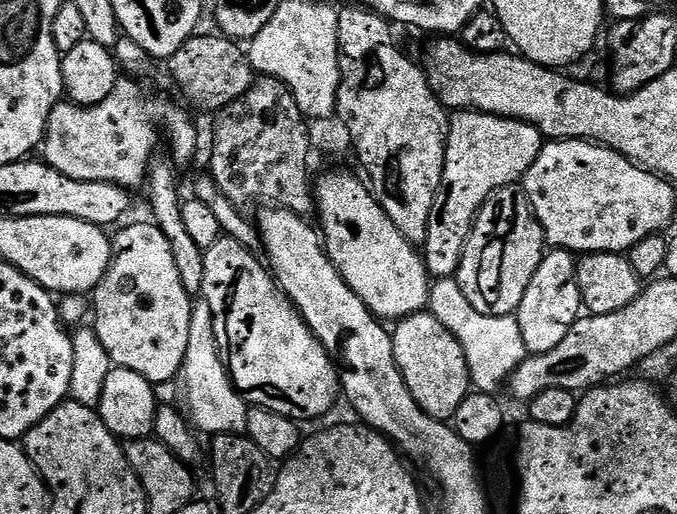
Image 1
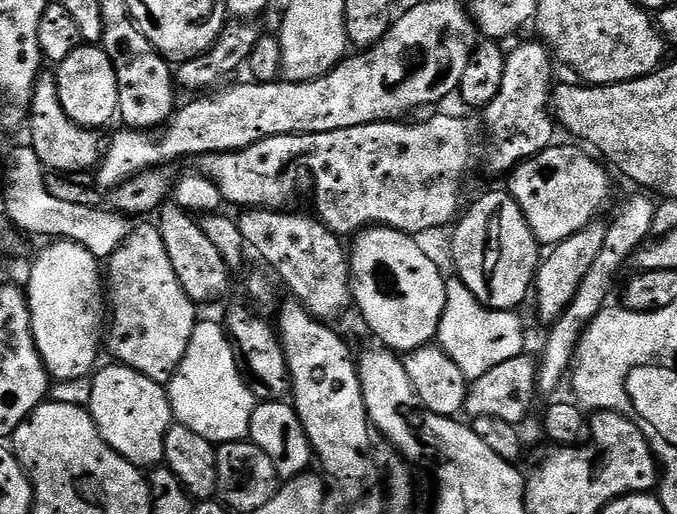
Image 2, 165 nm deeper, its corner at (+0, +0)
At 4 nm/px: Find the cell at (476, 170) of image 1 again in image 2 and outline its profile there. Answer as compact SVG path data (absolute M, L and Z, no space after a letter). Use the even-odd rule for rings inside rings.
M543 43L520 44L513 52L507 53L506 74L502 76L502 90L483 108L482 128L488 136L488 168L492 172L511 173L518 165L523 164L531 156L544 152L553 147L552 124L554 128L554 112L552 109L552 93L554 79L552 80L552 64L554 57Z

